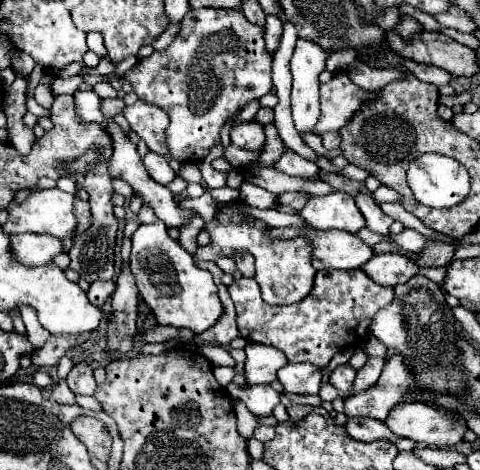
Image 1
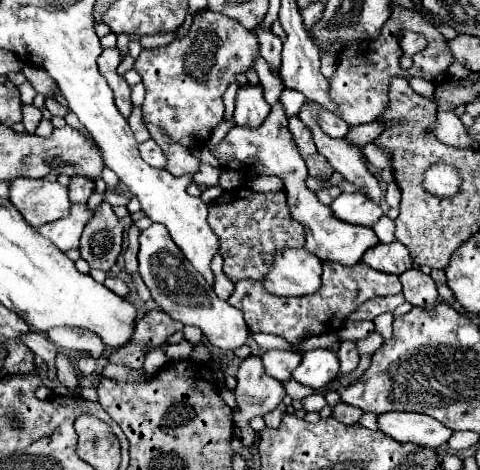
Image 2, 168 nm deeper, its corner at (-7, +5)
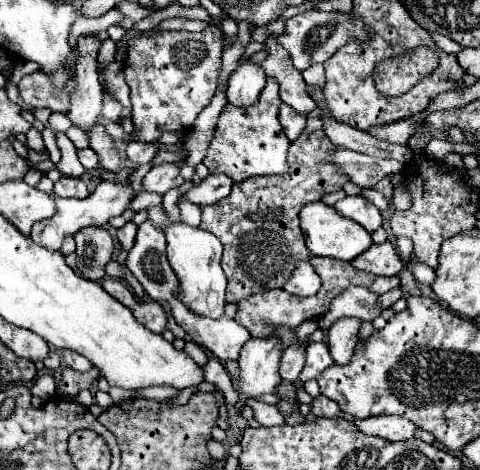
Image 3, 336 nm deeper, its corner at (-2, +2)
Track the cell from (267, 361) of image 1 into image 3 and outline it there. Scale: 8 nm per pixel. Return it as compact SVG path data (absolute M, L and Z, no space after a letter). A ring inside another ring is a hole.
M291 344L283 356L281 356L281 362L279 362L279 374L281 374L281 380L285 382L295 382L299 378L299 372L305 364L305 356L303 356L303 348L305 346L297 346L297 344Z

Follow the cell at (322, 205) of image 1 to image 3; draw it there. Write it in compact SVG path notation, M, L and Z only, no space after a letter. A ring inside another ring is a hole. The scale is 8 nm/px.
M347 196L335 204L335 210L341 216L359 222L367 232L375 232L383 222L379 208L365 200L363 196Z

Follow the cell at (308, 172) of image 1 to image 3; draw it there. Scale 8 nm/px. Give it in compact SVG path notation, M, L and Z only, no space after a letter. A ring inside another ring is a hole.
M281 104L281 108L279 108L279 122L291 142L295 142L305 128L303 116L299 116L293 108L287 108L287 104Z

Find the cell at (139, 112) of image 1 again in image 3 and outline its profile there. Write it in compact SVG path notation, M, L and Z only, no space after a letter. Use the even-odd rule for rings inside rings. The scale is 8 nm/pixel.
M163 162L163 164L155 164L143 178L143 188L149 192L157 192L157 194L165 194L167 190L181 186L185 180L179 174L179 168L175 162Z

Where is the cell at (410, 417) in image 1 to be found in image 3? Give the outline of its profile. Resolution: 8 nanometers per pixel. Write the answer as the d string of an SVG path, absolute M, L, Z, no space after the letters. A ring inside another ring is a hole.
M375 416L375 418L363 418L363 420L355 420L357 428L363 430L365 434L371 436L379 436L385 438L389 442L403 442L403 440L411 440L415 438L419 426L415 426L411 420L407 418L399 418L399 416Z

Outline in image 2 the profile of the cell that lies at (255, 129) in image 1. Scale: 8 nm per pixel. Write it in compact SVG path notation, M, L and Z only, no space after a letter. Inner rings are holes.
M246 83L238 89L238 93L236 93L236 111L234 111L236 125L240 125L240 127L258 127L258 125L262 125L268 111L270 111L270 105L264 99L264 91L262 91L260 83L258 85Z

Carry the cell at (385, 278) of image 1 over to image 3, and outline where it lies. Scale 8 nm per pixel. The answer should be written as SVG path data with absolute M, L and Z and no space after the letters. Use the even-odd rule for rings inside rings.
M391 242L371 244L363 254L351 260L351 264L357 270L365 270L371 274L381 274L381 276L397 276L405 268L405 264L401 262Z

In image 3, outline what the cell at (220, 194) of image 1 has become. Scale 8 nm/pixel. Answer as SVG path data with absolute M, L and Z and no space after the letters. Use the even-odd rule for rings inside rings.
M182 201L178 204L180 210L180 219L185 224L193 227L198 227L201 222L201 208L198 205L187 201Z

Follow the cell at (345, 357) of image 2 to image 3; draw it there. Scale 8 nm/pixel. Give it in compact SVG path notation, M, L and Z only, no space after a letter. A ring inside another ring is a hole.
M341 318L329 328L327 342L329 342L329 352L335 364L345 366L351 362L355 346L357 346L359 328L361 328L359 318Z

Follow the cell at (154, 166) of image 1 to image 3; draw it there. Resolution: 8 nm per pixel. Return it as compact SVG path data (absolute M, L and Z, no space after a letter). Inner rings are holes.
M129 142L125 154L127 154L127 158L129 158L131 162L135 162L135 164L139 166L139 164L151 164L153 158L155 158L155 154L157 154L157 150L155 150L153 144Z

